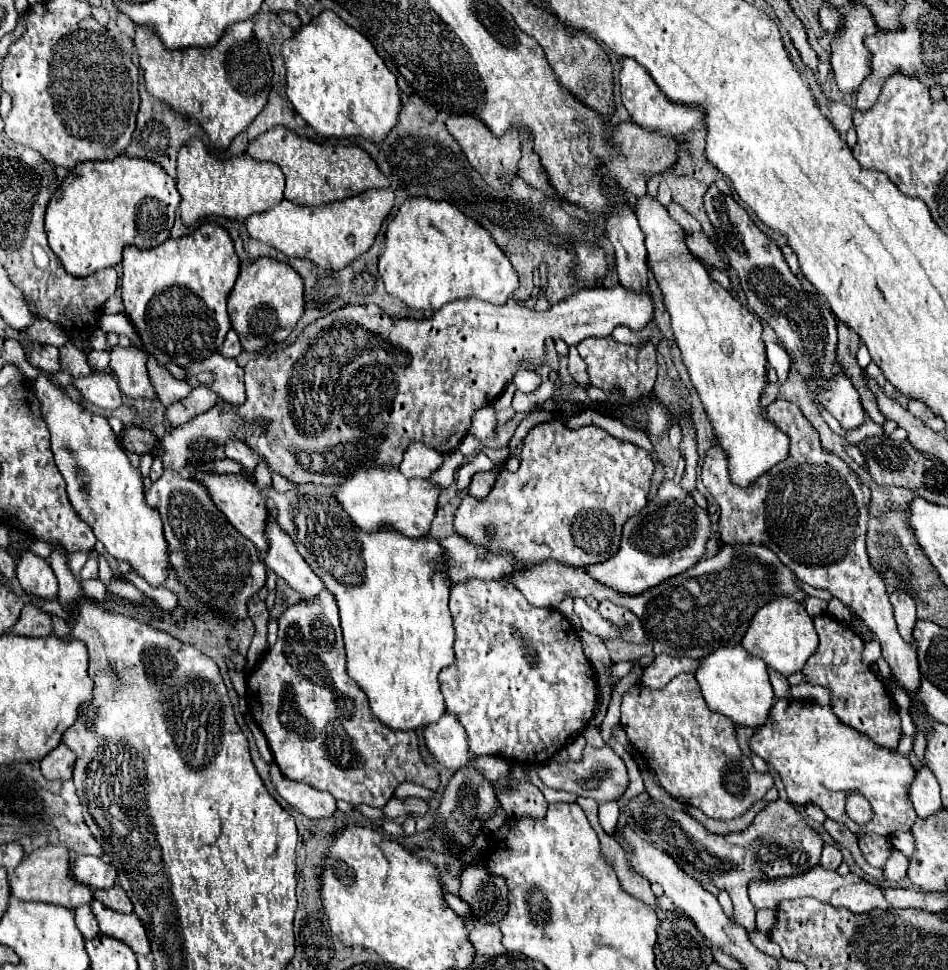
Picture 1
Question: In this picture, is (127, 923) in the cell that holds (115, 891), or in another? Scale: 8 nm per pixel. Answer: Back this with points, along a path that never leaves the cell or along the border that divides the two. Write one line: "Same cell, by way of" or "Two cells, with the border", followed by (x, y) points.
Two cells, with the border (93, 899), (99, 900), (102, 904), (104, 904), (104, 906), (107, 906), (108, 908), (115, 910), (116, 912), (121, 912), (124, 914), (133, 913)

